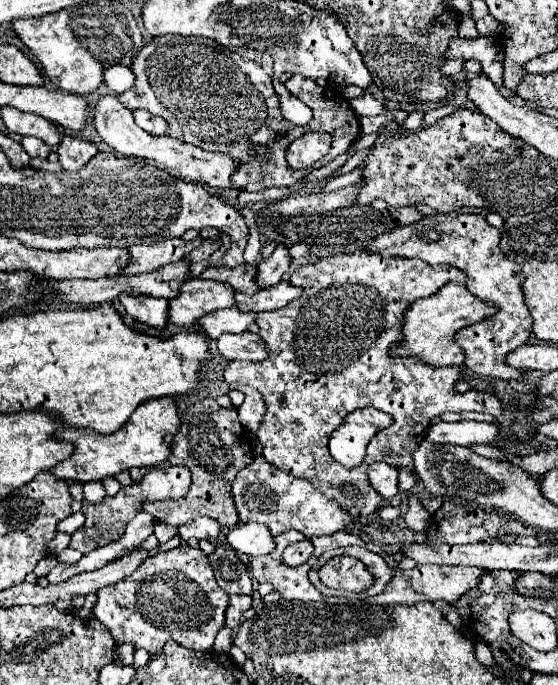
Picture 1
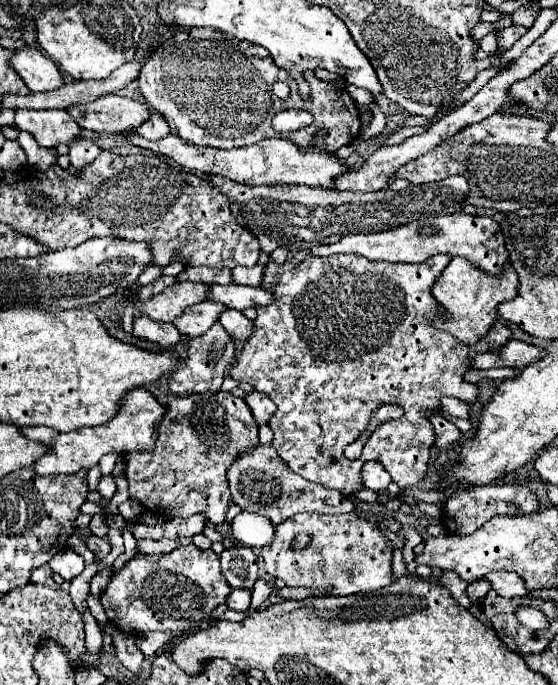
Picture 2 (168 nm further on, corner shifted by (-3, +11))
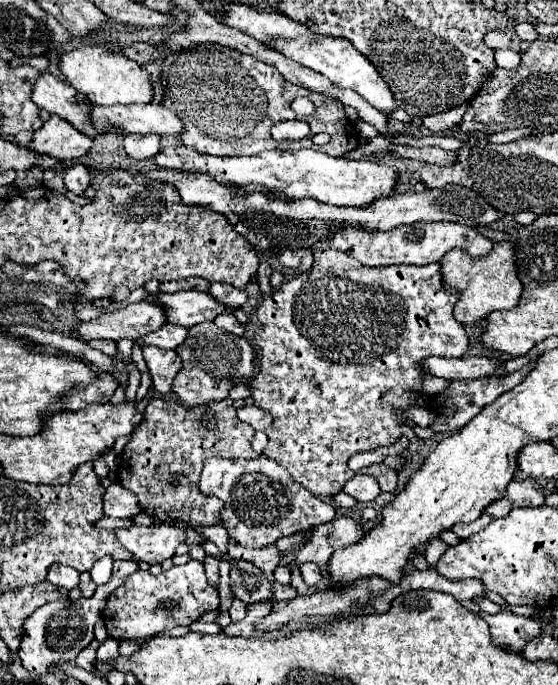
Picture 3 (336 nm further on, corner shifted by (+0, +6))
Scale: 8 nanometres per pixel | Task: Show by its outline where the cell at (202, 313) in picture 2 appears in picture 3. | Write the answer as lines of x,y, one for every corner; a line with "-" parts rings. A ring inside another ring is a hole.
163,325
161,329
147,333
145,337
139,337
135,343
139,347
155,345
159,349
177,349
177,345
181,341
185,341
185,333
187,333
187,329
181,329
179,325

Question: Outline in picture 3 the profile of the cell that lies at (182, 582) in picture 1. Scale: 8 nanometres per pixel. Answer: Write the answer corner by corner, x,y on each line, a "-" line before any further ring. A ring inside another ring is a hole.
191,559
187,565
171,567
159,577
149,571
133,573
125,583
107,597
103,621
113,639
147,639
165,629
191,625
203,613
219,607
219,593
209,585
201,561

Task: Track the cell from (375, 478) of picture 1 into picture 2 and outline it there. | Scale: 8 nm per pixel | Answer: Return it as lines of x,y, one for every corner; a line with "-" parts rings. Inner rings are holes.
370,460
362,466
362,480
364,480
366,488
376,490
376,492
384,492
388,488
388,484
392,482
392,478
384,470
384,466
376,460

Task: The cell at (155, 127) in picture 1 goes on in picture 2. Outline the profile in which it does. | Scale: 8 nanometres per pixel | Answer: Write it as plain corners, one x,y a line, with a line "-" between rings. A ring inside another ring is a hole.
150,112
150,118
140,126
136,128
140,132
140,136
148,138
148,140
160,140
164,136
170,134
170,128
168,128
168,122
158,114
158,112

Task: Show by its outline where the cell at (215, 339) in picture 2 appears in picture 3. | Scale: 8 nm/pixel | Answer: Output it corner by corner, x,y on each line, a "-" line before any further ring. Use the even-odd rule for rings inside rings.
203,321
189,329
187,339
177,347
183,361
181,373
177,373
173,391
187,407
199,407
209,401
223,401
235,385
247,383
255,377
257,353
245,337
237,337
225,329
219,329
213,321

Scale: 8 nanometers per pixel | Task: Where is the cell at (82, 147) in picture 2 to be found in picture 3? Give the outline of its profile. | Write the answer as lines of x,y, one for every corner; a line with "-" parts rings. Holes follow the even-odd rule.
71,165
69,173
65,173
65,185
71,193
81,195
89,187
89,171
83,165

